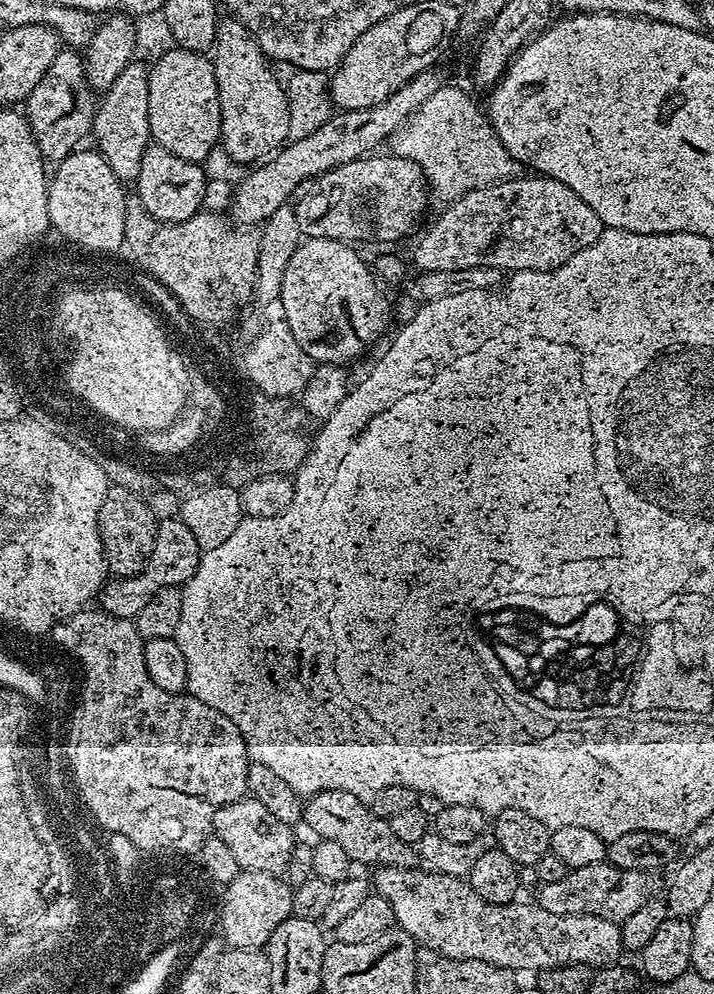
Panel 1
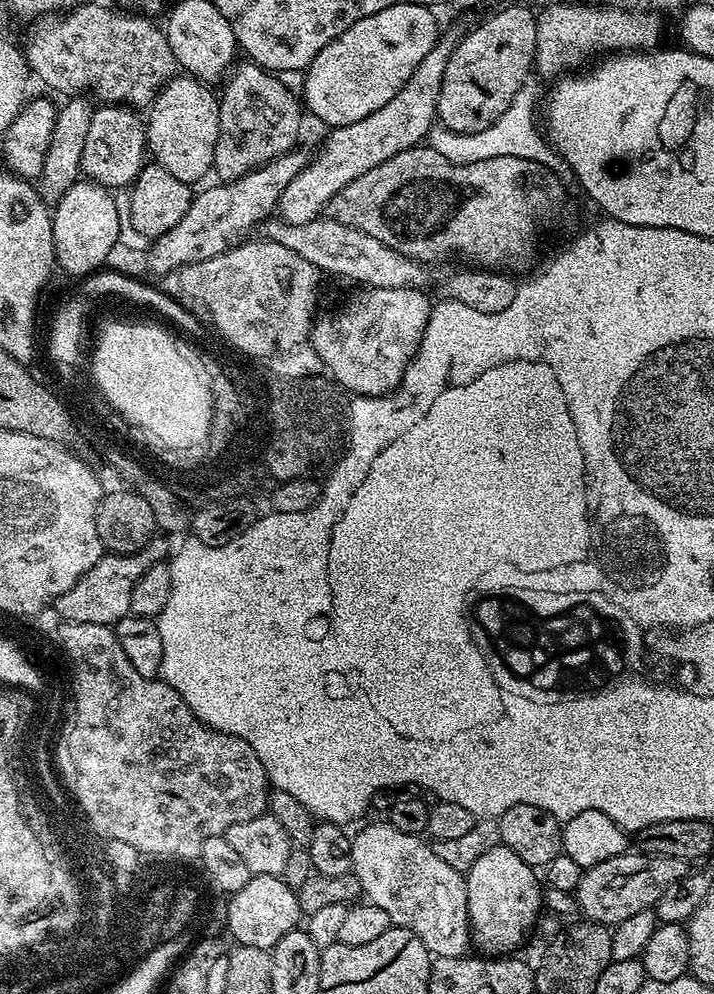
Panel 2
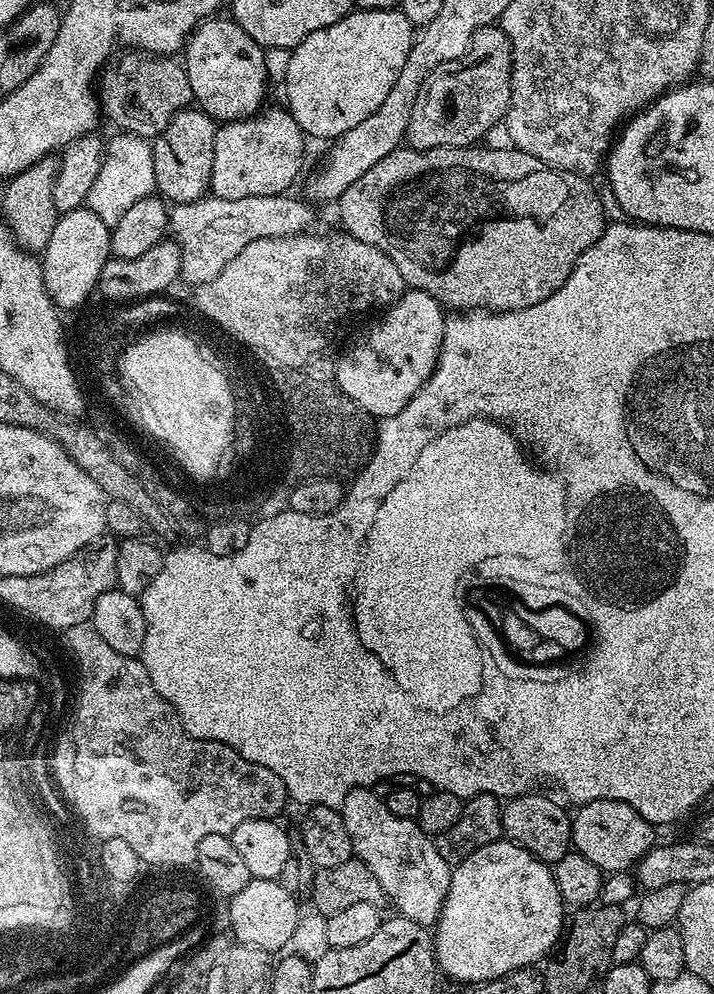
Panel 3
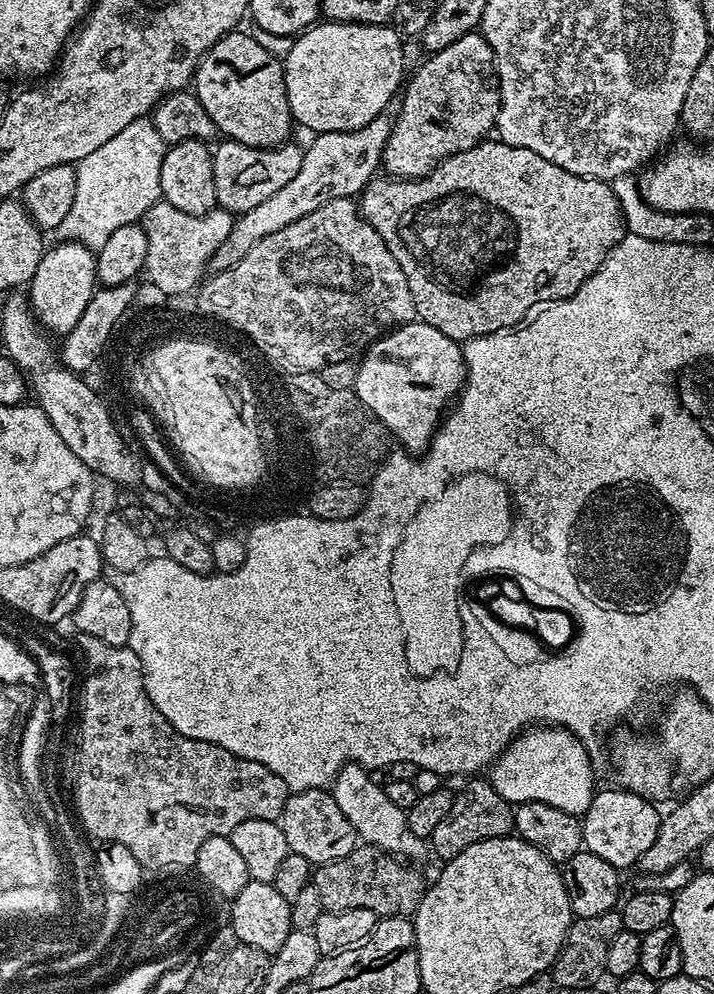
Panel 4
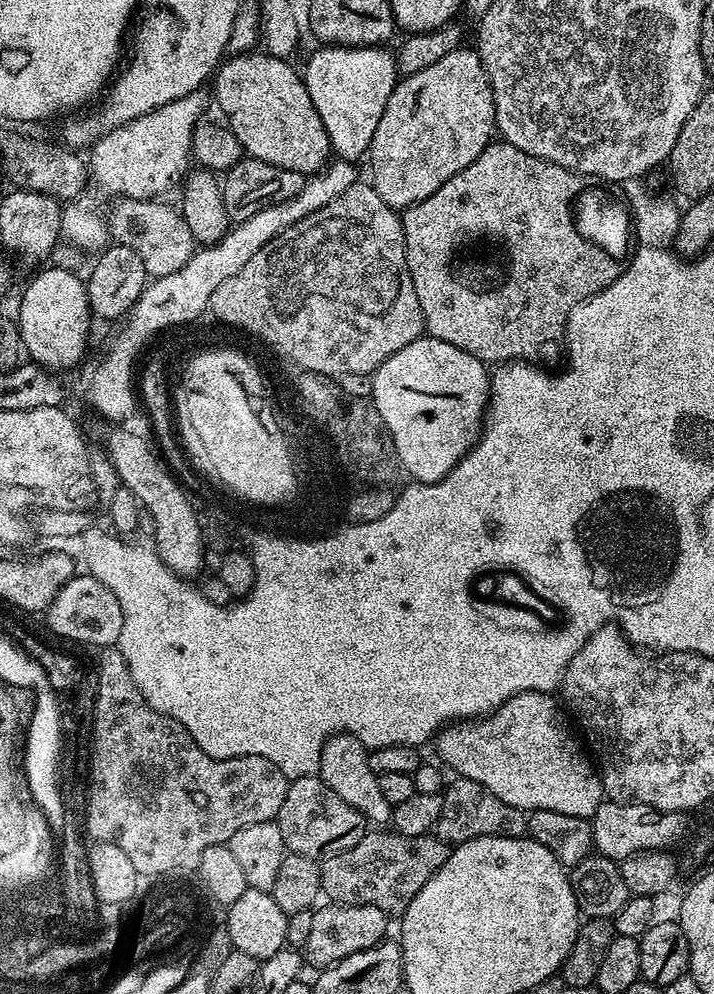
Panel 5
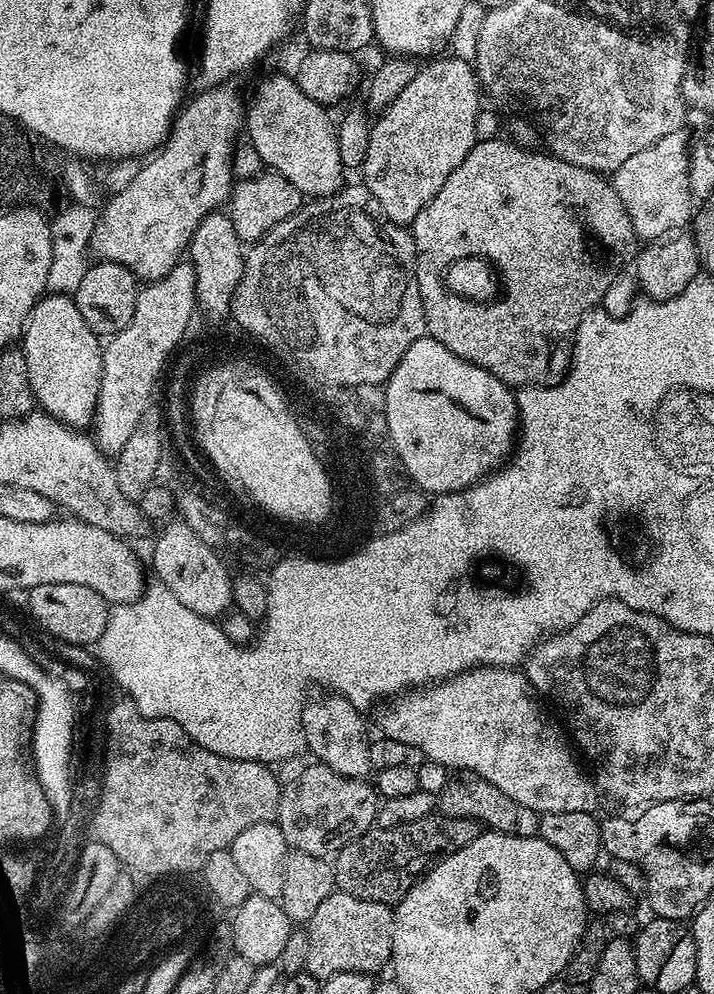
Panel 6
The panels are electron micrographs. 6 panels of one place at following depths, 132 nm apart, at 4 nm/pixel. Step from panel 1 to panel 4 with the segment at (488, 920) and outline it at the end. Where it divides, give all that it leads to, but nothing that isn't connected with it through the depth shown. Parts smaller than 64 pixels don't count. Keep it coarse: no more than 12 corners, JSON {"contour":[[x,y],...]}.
{"contour":[[351,762],[330,791],[365,845],[404,858],[422,844],[405,809]]}

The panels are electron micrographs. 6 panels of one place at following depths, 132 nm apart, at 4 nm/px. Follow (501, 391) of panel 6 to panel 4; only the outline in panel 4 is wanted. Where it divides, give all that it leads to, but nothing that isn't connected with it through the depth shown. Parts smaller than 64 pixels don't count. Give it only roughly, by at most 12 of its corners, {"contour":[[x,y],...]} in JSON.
{"contour":[[423,322],[368,345],[358,399],[427,449],[463,347]]}

